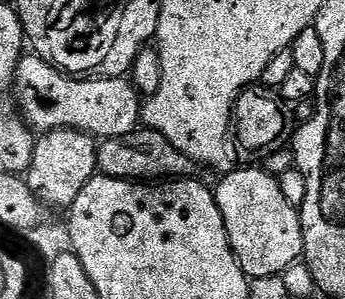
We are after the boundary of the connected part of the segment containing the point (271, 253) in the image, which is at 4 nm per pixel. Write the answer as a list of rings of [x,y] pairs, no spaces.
[[[263,168],[231,170],[214,186],[214,193],[234,256],[250,280],[283,275],[304,256],[299,209],[292,206],[286,196],[282,196],[277,175]]]

